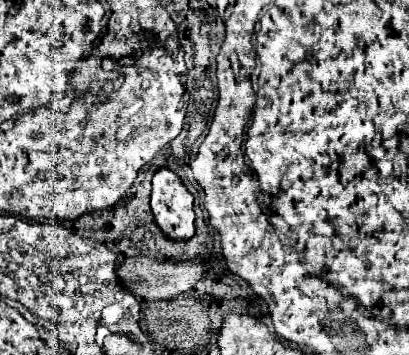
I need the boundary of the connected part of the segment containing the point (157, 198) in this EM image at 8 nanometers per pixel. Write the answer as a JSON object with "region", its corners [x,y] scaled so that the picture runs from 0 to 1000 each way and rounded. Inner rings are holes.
{"region":[[[389,473],[374,496],[369,592],[389,642],[413,670],[462,676],[477,659],[472,552],[413,473]]]}

